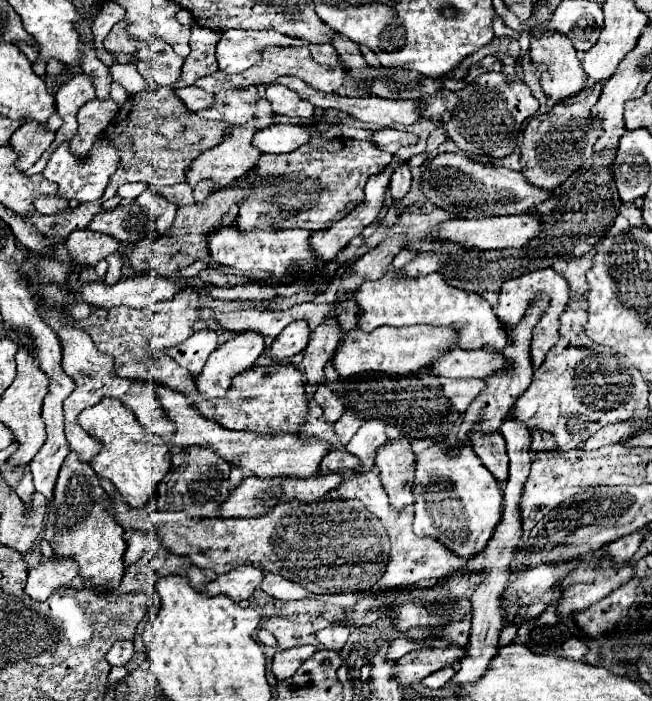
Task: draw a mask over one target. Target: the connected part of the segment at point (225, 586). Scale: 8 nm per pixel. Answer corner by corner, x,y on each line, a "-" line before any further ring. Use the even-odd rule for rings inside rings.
242,565
240,569
232,569
224,575
218,575
212,583
208,583
206,593
208,595
224,593
232,601
240,603
256,591
256,587
262,583
264,575
266,575
264,569
260,569
258,565

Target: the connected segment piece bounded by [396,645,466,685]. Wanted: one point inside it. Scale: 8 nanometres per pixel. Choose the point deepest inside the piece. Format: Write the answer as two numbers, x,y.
416,665

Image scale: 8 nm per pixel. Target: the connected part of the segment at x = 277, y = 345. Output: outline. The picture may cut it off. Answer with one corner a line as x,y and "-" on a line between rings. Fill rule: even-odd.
294,321
270,343
268,351
278,361
288,359
288,357
300,353
308,345
308,339
310,339
310,329
308,329
306,321

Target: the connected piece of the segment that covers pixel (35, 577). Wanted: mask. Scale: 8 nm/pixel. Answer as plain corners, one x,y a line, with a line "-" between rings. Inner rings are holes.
70,557
44,559
28,573
26,593
36,601
44,601
56,589
66,587
76,575
78,575
78,565

